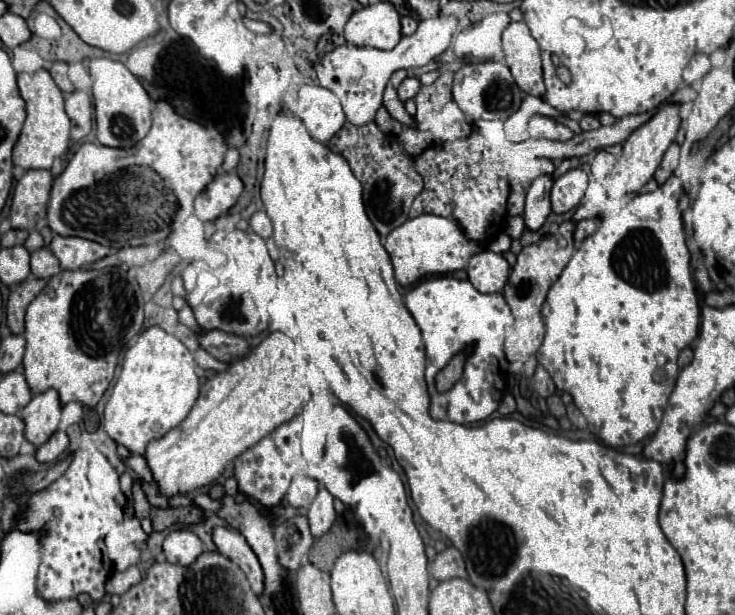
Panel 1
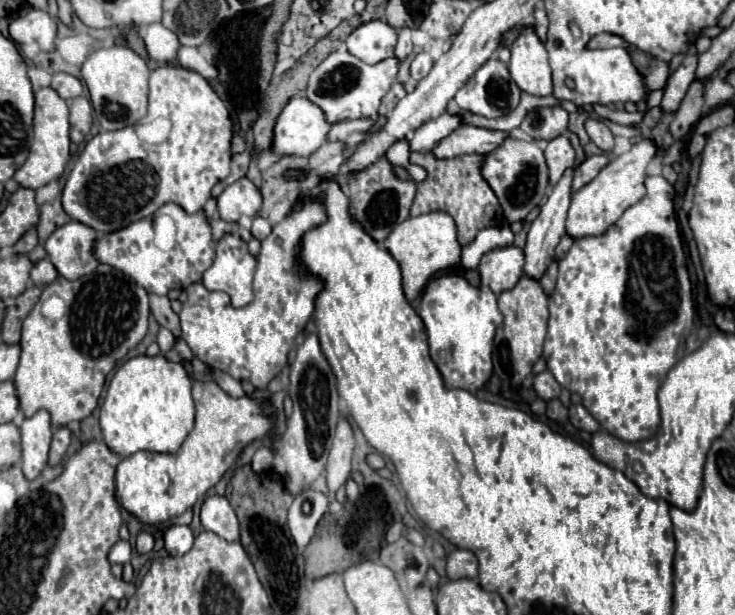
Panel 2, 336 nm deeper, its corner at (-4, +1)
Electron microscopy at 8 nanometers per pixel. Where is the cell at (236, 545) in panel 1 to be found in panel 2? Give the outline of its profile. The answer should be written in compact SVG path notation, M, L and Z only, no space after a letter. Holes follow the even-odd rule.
M224 496L206 498L201 507L200 520L202 532L214 532L226 542L240 542L240 524L236 512Z

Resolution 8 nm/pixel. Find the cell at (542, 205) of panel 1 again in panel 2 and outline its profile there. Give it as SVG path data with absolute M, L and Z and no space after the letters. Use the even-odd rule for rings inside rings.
M558 136L558 138L550 140L544 150L544 156L546 156L546 164L548 164L550 184L554 186L554 182L558 182L558 178L562 178L562 170L566 170L566 166L574 164L574 148L572 148L568 136Z

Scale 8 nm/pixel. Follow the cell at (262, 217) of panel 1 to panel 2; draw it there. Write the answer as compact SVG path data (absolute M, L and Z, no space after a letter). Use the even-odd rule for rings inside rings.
M254 216L254 224L252 224L252 234L254 234L254 238L264 240L264 238L270 234L270 230L272 230L272 226L270 226L270 222L268 222L266 218Z

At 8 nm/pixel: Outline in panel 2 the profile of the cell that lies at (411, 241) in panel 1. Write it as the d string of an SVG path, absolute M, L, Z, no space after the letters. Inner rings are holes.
M428 212L416 218L408 218L390 232L384 246L394 256L394 260L400 264L404 294L410 302L422 292L422 288L426 286L432 274L460 264L462 246L458 244L456 234L458 234L456 222L446 212Z

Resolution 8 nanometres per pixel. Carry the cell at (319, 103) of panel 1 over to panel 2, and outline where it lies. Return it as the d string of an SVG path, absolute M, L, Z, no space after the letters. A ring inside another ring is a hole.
M304 94L294 96L276 120L272 152L310 156L326 142L330 128L332 124L326 122L320 106L314 106Z

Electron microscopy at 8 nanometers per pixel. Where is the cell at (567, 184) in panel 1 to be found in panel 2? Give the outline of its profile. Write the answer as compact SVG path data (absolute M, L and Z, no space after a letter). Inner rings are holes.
M606 154L586 158L586 160L578 166L578 174L574 174L574 182L572 182L574 192L580 190L584 184L588 184L606 164L608 164L608 156L606 156Z

